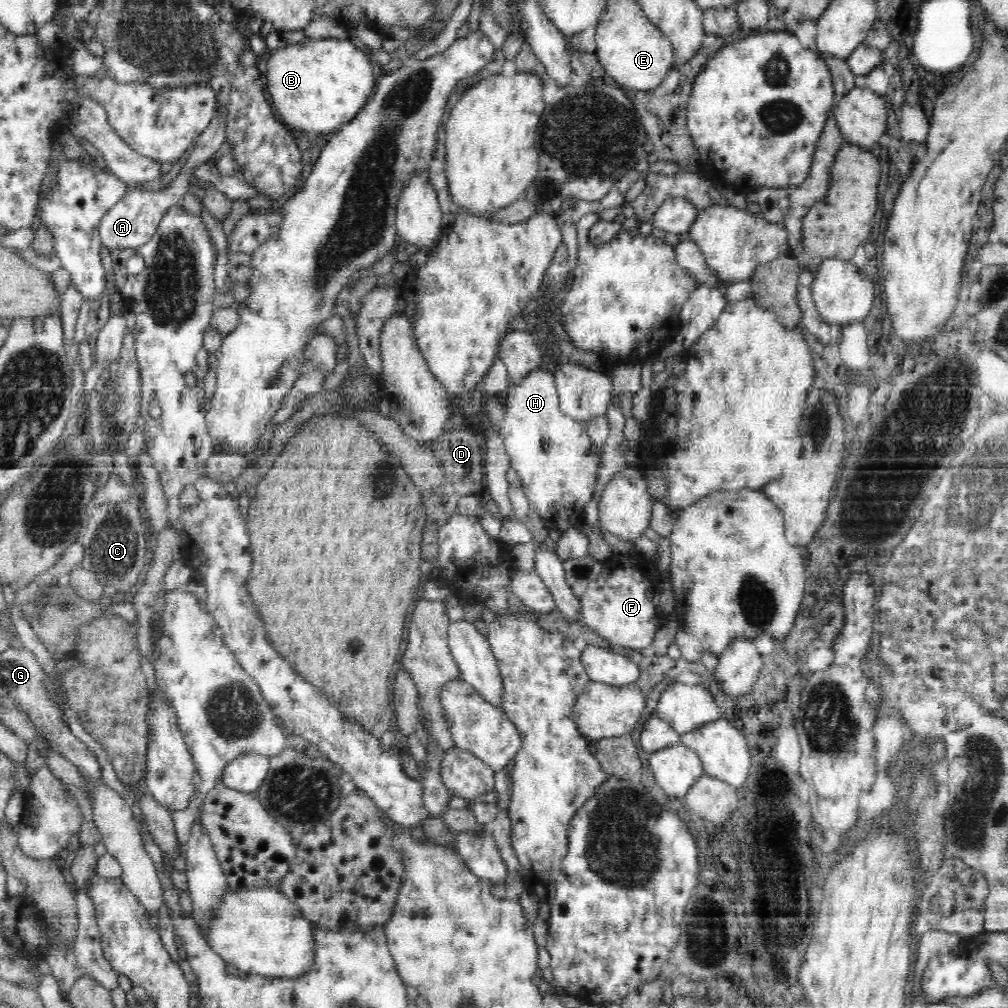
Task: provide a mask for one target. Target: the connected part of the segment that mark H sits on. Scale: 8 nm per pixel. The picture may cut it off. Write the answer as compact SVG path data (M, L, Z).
M537 370L523 378L506 401L506 413L502 420L505 451L511 467L522 480L522 488L530 506L536 509L548 530L561 532L559 541L553 545L555 554L562 559L578 559L589 555L589 537L586 535L586 504L592 500L596 488L596 475L601 465L601 451L594 445L587 430L587 423L572 418L560 409L557 385L550 371Z

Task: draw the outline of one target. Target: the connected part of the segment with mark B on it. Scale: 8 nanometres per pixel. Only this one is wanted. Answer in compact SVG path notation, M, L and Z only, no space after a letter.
M306 37L304 42L277 49L271 54L267 61L268 86L266 88L272 96L273 106L276 106L282 122L288 124L288 128L296 134L305 130L330 132L350 122L358 112L361 112L377 84L373 72L374 67L369 61L370 53L366 52L358 41L351 38L310 39Z

